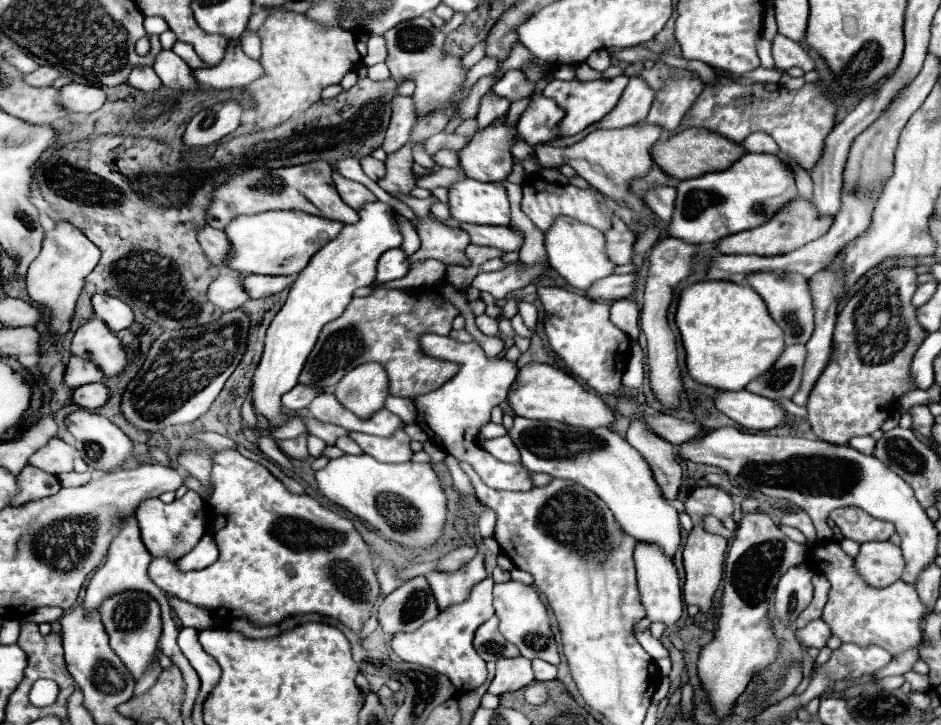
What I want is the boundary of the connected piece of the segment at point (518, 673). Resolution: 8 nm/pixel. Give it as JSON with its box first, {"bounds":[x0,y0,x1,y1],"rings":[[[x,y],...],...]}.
{"bounds":[489,656,533,696],"rings":[[[523,656],[501,658],[501,660],[497,660],[497,672],[489,684],[489,692],[499,696],[503,692],[513,692],[513,690],[525,688],[531,682],[533,682],[531,660],[527,660]]]}

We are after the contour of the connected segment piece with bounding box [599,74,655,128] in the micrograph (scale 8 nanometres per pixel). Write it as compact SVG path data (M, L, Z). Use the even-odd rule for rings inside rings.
M639 74L631 76L617 108L599 122L599 128L627 128L643 124L653 100L655 90Z

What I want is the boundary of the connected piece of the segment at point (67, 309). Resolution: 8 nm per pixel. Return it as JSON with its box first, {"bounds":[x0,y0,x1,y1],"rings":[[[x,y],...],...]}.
{"bounds":[25,222,101,338],"rings":[[[59,222],[55,230],[45,234],[41,254],[29,266],[25,282],[27,282],[27,292],[31,300],[49,312],[49,318],[47,318],[49,336],[61,338],[71,330],[75,302],[85,284],[85,276],[97,266],[99,258],[101,258],[101,250],[69,222]]]}

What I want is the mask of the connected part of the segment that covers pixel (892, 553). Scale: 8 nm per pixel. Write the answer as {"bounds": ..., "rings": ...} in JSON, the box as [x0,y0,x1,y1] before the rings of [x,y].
{"bounds":[853,542,905,588],"rings":[[[891,542],[861,544],[861,550],[853,560],[855,560],[857,574],[869,586],[875,588],[883,588],[897,582],[905,568],[901,548]]]}

